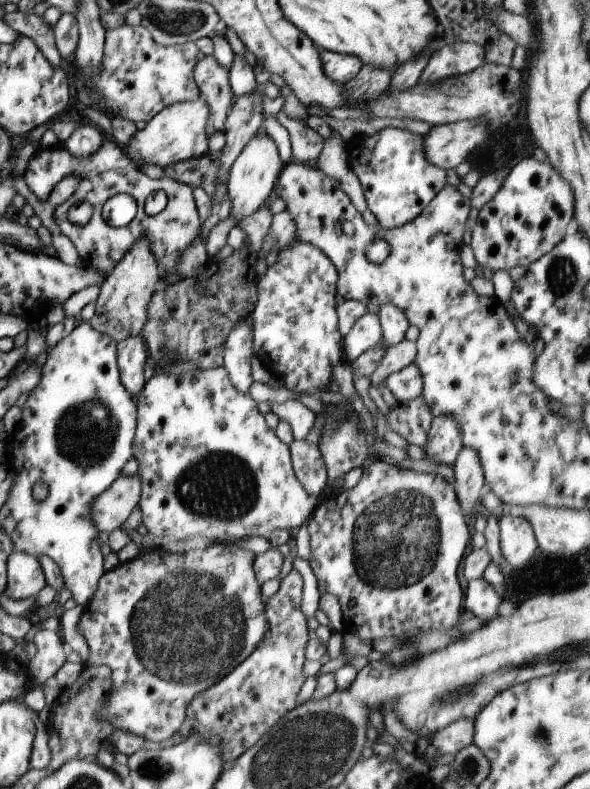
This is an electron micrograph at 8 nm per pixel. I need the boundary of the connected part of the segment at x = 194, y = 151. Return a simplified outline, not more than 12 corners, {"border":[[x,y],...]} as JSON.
{"border":[[204,97],[176,102],[122,146],[162,169],[208,151]]}

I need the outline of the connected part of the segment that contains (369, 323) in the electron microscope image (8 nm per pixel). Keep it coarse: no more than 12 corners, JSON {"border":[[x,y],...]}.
{"border":[[369,311],[343,337],[351,364],[382,342],[379,316]]}

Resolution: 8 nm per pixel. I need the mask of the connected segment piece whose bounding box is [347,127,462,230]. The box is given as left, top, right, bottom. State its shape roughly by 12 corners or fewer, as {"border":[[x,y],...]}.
{"border":[[387,127],[347,142],[383,229],[412,222],[455,169],[432,166],[424,137]]}

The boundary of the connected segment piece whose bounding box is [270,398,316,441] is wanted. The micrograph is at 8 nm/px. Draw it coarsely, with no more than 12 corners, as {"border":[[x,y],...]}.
{"border":[[298,398],[271,404],[278,420],[288,422],[294,441],[304,441],[316,413]]}

